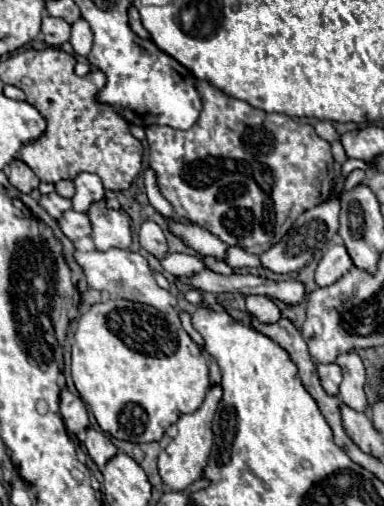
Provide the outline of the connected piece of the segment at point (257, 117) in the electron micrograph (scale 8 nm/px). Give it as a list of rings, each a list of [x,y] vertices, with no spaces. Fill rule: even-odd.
[[[197,80],[203,108],[197,124],[189,130],[151,124],[145,128],[149,142],[149,166],[157,172],[161,194],[177,216],[207,228],[227,246],[239,246],[249,254],[263,254],[275,246],[297,220],[297,216],[331,196],[333,154],[331,144],[319,138],[311,124],[295,122],[285,114],[269,114],[231,98],[205,80]]]

